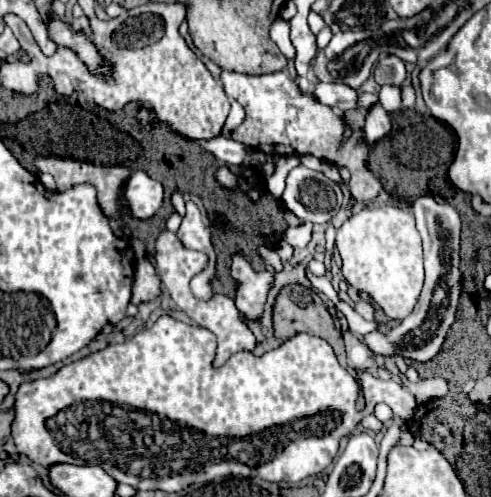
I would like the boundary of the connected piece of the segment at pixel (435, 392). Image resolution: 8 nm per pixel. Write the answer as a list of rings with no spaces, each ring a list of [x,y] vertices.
[[[432,377],[432,379],[422,379],[418,383],[410,383],[410,381],[404,381],[406,389],[416,397],[416,403],[426,403],[430,399],[438,399],[438,397],[444,397],[448,393],[448,383],[440,377]]]

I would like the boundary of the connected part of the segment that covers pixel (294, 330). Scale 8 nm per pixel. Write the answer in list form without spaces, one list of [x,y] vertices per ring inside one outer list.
[[[288,285],[280,291],[280,295],[276,299],[276,305],[274,305],[274,331],[276,331],[274,337],[276,337],[278,343],[282,343],[282,341],[286,341],[286,339],[290,339],[292,335],[298,335],[298,333],[310,333],[310,335],[328,339],[328,343],[332,343],[332,347],[334,347],[336,357],[346,367],[346,351],[344,351],[342,333],[334,327],[332,315],[328,313],[328,307],[324,305],[324,301],[312,289],[306,289],[306,287],[300,287],[300,285]]]

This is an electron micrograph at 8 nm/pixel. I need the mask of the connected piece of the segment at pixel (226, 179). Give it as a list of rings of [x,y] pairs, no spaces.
[[[222,165],[216,172],[216,179],[225,189],[238,189],[240,187],[240,177],[234,175],[226,165]]]

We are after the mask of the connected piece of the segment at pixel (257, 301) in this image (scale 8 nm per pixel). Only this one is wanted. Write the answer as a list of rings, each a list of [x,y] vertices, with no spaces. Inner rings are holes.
[[[234,255],[232,263],[232,277],[236,281],[236,307],[238,311],[248,319],[248,321],[260,321],[266,295],[272,287],[274,273],[272,271],[262,271],[260,275],[252,269],[250,261],[242,255]]]

